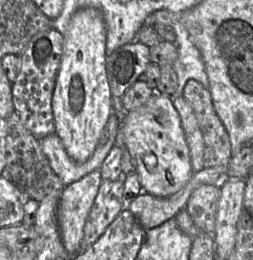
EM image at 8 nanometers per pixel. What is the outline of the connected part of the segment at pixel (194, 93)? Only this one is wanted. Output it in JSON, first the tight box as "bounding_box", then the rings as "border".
{"bounding_box":[183,79,231,167],"border":[[[194,79],[187,81],[183,97],[191,104],[204,140],[204,167],[226,167],[231,159],[231,143],[218,117],[211,93]]]}

